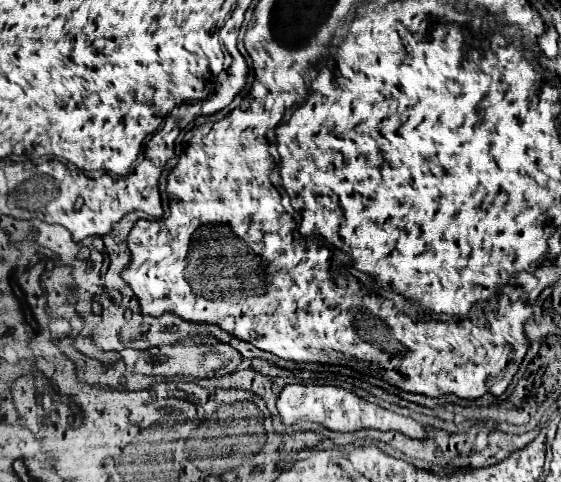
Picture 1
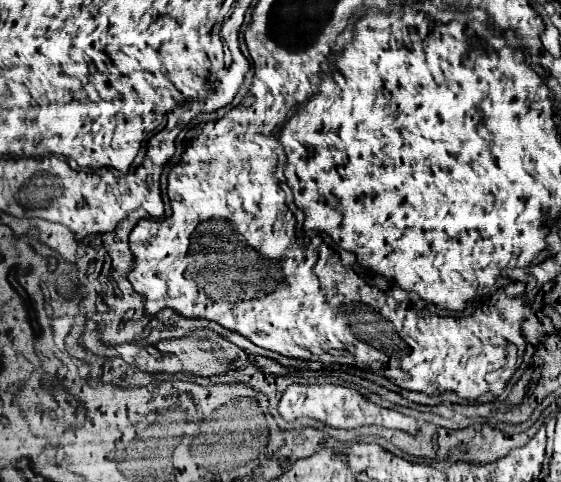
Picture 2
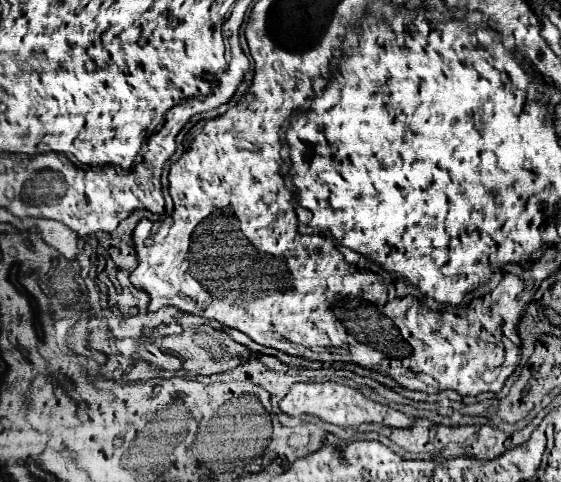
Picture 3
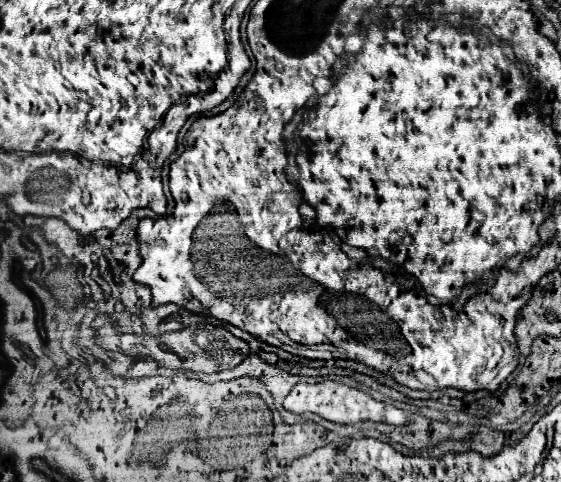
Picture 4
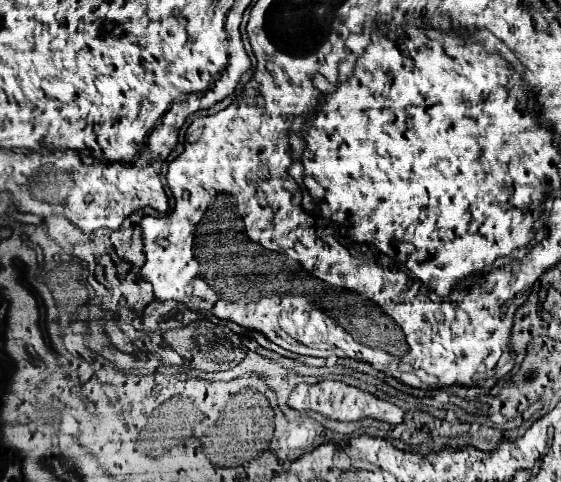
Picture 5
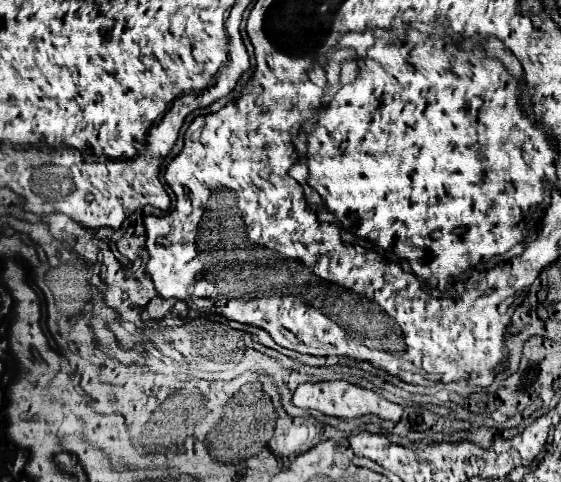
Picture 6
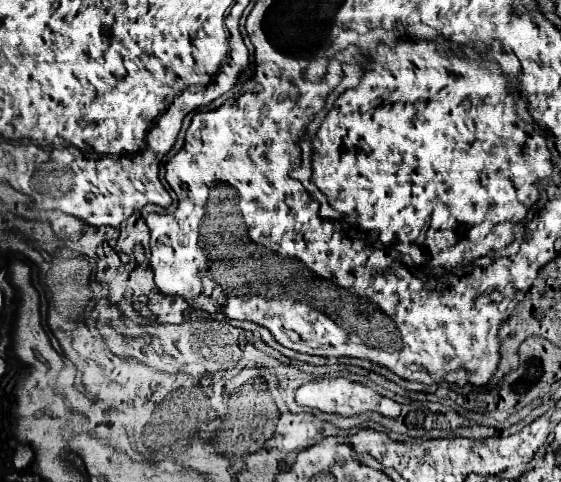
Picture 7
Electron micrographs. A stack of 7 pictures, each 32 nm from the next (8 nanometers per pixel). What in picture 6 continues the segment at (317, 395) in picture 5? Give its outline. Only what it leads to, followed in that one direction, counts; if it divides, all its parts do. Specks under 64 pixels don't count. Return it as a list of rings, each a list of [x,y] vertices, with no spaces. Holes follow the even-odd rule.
[[[332,380],[332,382],[316,382],[316,384],[304,384],[304,386],[298,386],[292,394],[292,404],[298,406],[298,408],[310,408],[310,410],[318,410],[322,414],[328,414],[328,416],[336,416],[336,418],[342,418],[342,420],[348,420],[348,418],[358,418],[358,416],[364,416],[364,414],[376,414],[380,416],[382,420],[392,420],[392,422],[398,422],[400,416],[402,416],[402,406],[382,398],[380,394],[372,392],[372,390],[364,390],[360,386],[354,386],[354,384],[348,384],[346,380]]]

